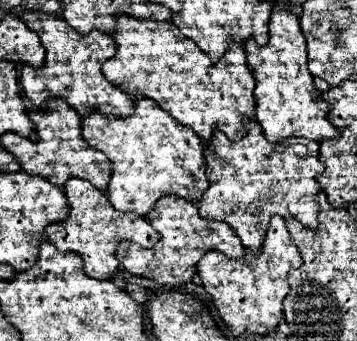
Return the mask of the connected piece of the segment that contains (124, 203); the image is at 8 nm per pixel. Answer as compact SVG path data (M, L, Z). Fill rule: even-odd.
M139 97L139 101L135 101L135 115L127 119L107 119L101 113L89 113L81 123L87 143L105 153L113 163L107 195L117 211L133 211L147 217L165 195L177 195L191 203L199 203L207 191L209 181L205 175L203 143L191 129L179 125L169 113L163 113L155 101Z

